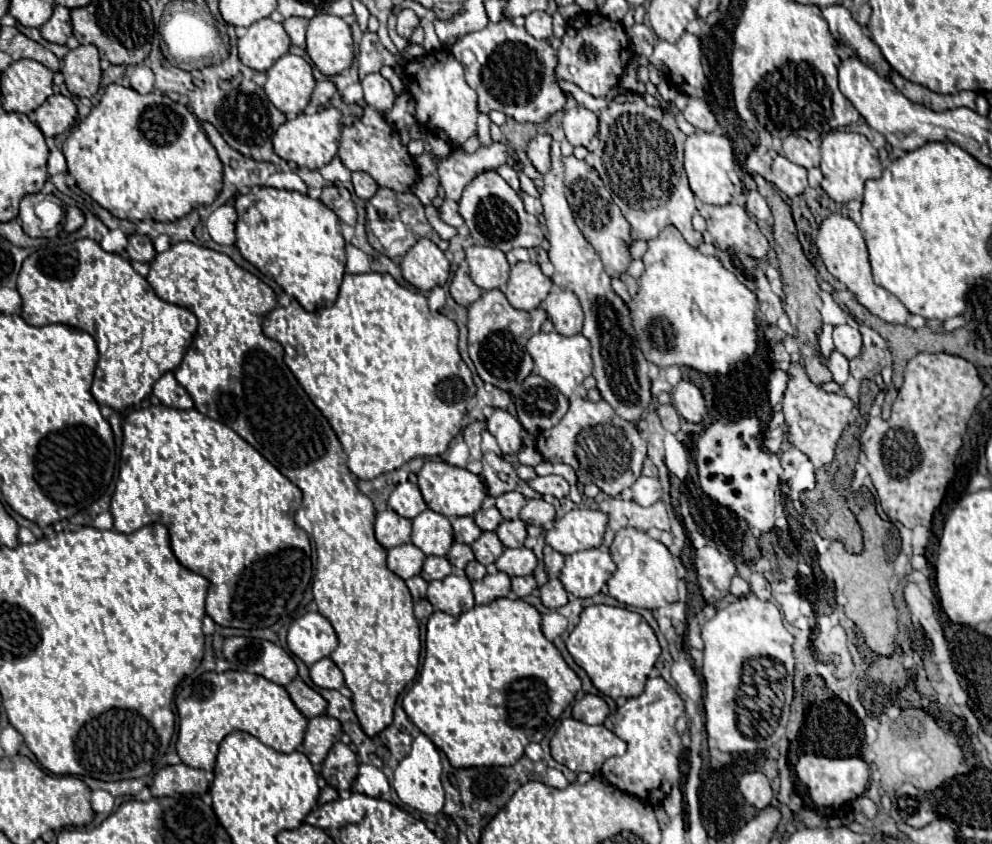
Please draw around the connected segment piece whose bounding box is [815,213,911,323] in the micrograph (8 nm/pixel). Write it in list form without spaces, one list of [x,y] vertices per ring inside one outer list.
[[[831,213],[829,217],[825,217],[819,223],[817,229],[817,237],[815,237],[815,247],[819,257],[823,259],[827,271],[837,277],[855,297],[857,301],[869,309],[873,315],[881,317],[887,323],[905,323],[911,313],[903,307],[903,303],[891,295],[889,291],[885,291],[883,287],[875,285],[873,277],[871,277],[871,267],[869,267],[869,259],[867,259],[867,247],[865,247],[865,239],[859,231],[859,227],[845,215],[841,213]]]

